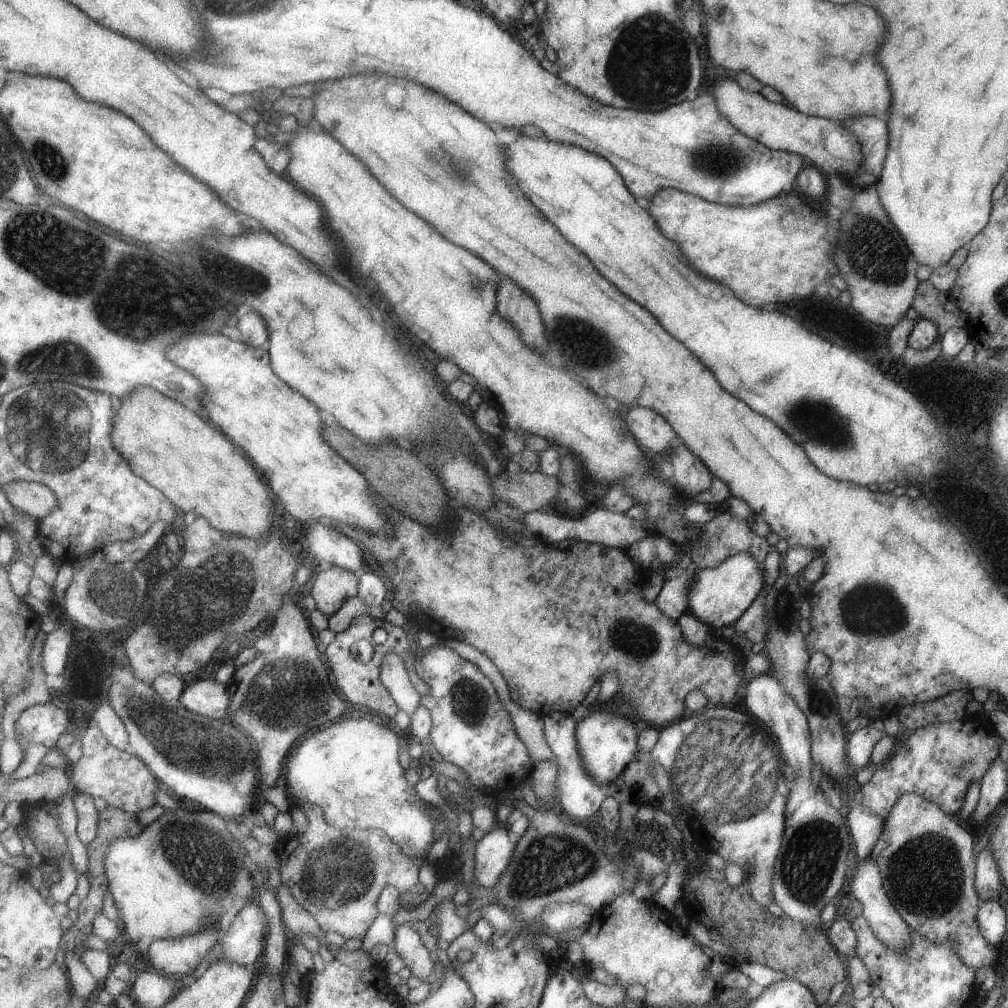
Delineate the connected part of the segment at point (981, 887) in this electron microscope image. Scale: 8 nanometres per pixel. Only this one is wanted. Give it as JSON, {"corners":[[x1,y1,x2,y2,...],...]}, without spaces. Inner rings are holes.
{"corners":[[987,846,976,857,975,887,982,901,998,901,1002,890,1001,874,992,851]]}

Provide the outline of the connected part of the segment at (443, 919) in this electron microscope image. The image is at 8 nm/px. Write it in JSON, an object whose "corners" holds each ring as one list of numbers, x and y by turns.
{"corners":[[454,899,445,900,438,908,436,930,433,932,438,936,441,944,447,946,453,943,458,936,464,933,474,930,474,927,470,929,468,926,467,918,464,918,456,912,457,904,454,903]]}

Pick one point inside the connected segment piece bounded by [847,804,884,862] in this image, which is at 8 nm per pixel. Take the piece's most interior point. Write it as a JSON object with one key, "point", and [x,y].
{"point":[865,827]}

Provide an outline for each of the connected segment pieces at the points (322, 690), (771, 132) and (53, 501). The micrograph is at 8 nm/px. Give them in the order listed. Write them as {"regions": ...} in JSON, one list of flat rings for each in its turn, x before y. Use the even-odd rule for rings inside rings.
{"regions":[[[292,592,285,596,285,603,275,617,275,623,271,637,277,644,274,651,259,652,252,661,238,669,235,674,234,685,237,688,233,696,231,716,234,724,242,727,256,742,259,753,259,770,261,782,264,786,276,786,286,773,287,760,294,746,304,739,310,732,320,730,334,718,342,718,348,710,348,702,338,694,336,686,332,686,332,672,328,672,328,666,324,662,324,654,318,646,316,628,310,618,306,618,306,612,302,610,303,603,296,601]],[[722,78,712,86,718,110,742,134,753,138,772,150,788,151,804,157,807,163,818,167,826,175,843,177,855,175,861,166,863,154,854,133,836,120,803,115,799,110,766,100,760,93,746,92,736,80]],[[22,479,5,484,4,488,17,509,38,520,60,508,58,495,45,484]]]}

